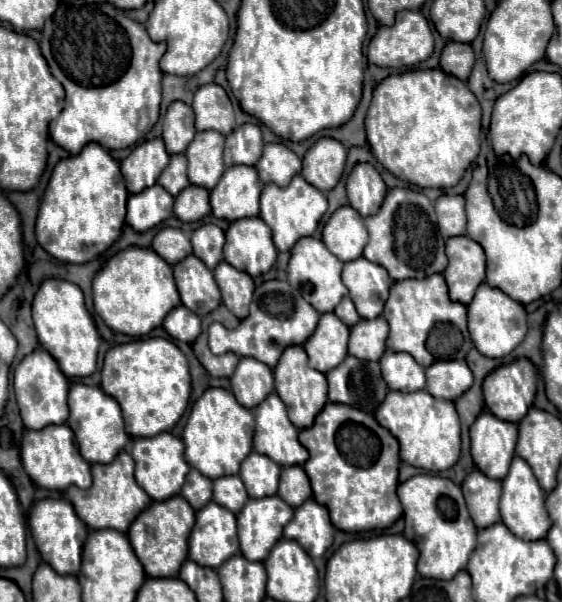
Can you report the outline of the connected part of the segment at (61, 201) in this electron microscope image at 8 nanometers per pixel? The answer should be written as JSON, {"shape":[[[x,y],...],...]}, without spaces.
{"shape":[[[87,143],[79,155],[61,159],[45,189],[37,215],[37,241],[55,259],[87,263],[101,255],[121,235],[127,189],[119,163],[99,143]]]}

